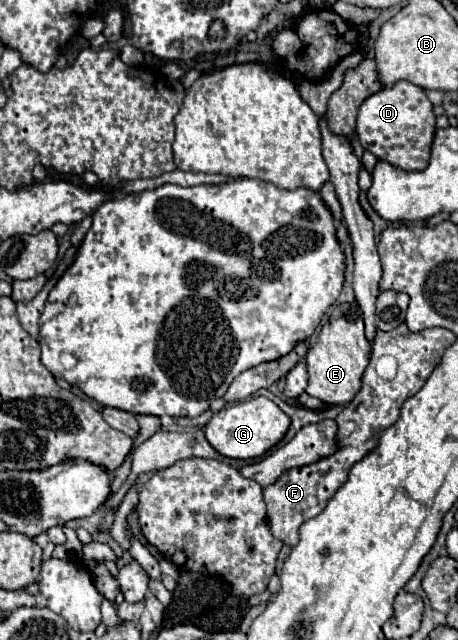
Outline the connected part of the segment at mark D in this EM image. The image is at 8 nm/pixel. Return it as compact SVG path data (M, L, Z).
M399 80L389 88L381 88L359 106L355 130L363 148L373 152L379 160L387 160L403 170L423 170L429 162L435 134L435 114L431 108L423 88Z

